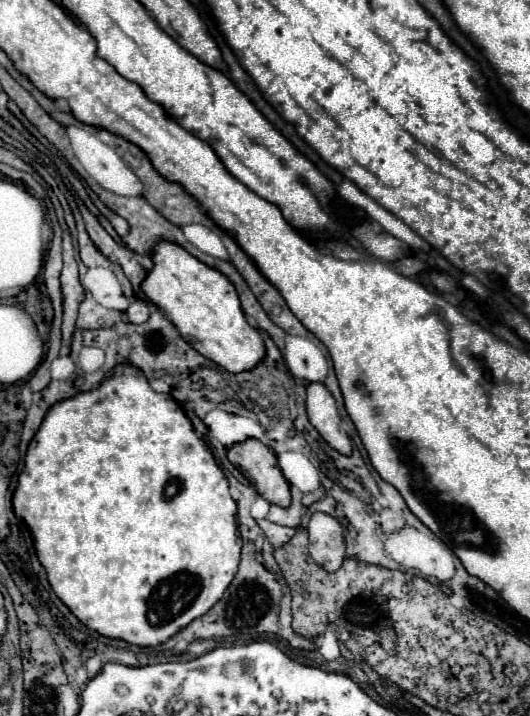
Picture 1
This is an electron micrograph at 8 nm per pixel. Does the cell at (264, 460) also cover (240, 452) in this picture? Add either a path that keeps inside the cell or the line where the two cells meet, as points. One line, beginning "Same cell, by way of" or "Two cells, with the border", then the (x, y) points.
Same cell, by way of (252, 455)

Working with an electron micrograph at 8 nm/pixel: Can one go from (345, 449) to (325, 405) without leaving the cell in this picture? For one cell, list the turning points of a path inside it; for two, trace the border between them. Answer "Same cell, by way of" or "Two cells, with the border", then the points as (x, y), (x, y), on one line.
Same cell, by way of (339, 438)

